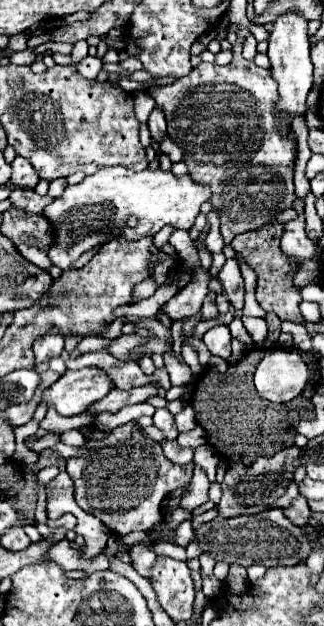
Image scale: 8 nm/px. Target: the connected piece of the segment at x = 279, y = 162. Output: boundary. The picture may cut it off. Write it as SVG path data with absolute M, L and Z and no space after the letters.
M229 24L227 40L232 44L233 60L227 66L201 62L189 76L177 78L171 84L153 84L147 94L157 102L167 118L167 136L175 140L183 150L183 162L189 166L189 176L203 186L211 188L211 206L219 212L221 234L225 244L229 244L237 234L251 232L271 222L279 212L293 208L297 196L293 186L293 170L297 160L297 142L293 132L281 124L275 104L279 102L279 92L271 72L255 66L255 62L243 58L242 44L238 44L238 28Z

